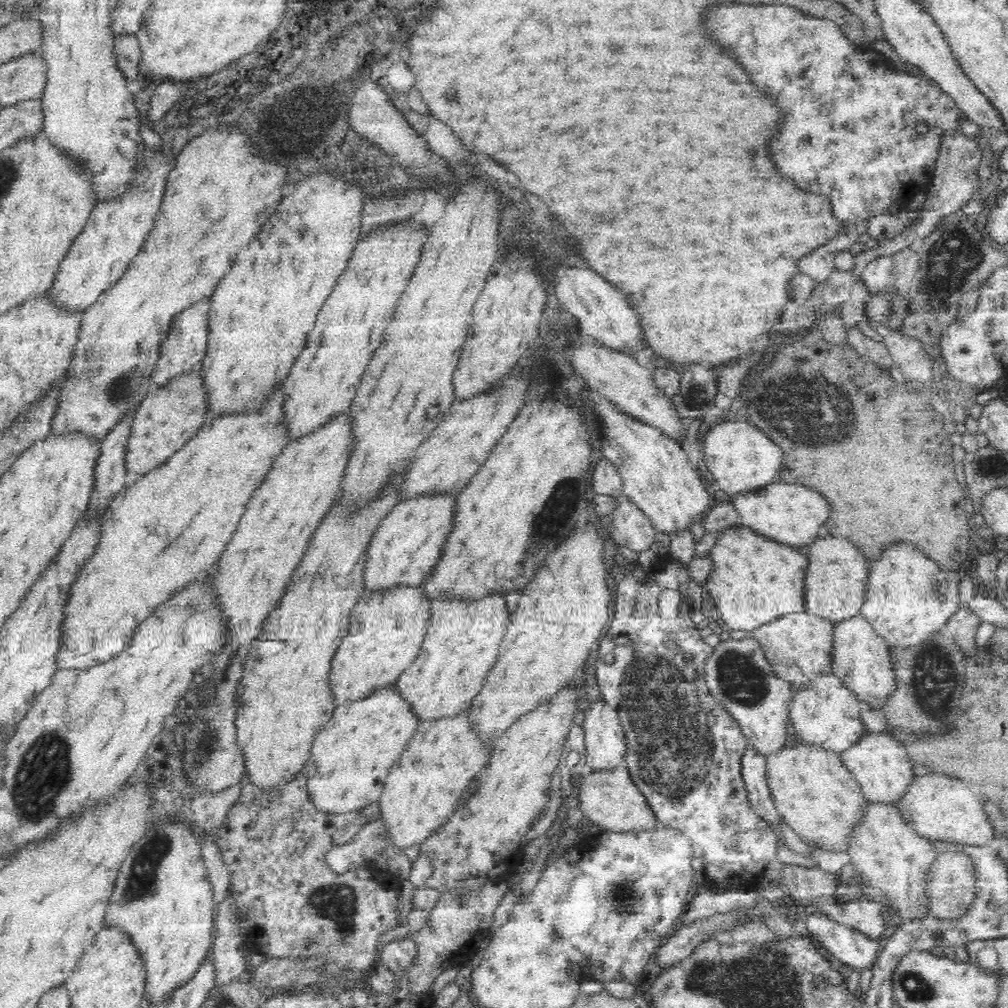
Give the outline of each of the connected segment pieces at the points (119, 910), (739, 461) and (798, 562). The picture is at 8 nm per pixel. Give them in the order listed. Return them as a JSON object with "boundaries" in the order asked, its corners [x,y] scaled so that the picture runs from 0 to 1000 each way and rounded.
{"boundaries":[[[[155,812],[155,815],[147,823],[147,829],[137,835],[127,853],[121,857],[104,911],[105,920],[115,920],[116,923],[130,927],[131,934],[138,939],[147,963],[144,987],[149,991],[150,997],[157,996],[170,982],[190,970],[191,964],[194,964],[210,942],[214,903],[211,887],[212,880],[199,846],[197,827],[192,819],[184,813]]],[[[716,417],[708,420],[699,433],[696,446],[700,454],[699,460],[714,488],[718,486],[720,491],[742,490],[775,477],[778,446],[774,446],[774,442],[770,442],[758,429],[748,423],[742,423],[740,419]]],[[[743,523],[720,524],[712,529],[711,539],[703,548],[708,557],[708,565],[697,581],[700,589],[706,590],[716,614],[725,625],[741,625],[746,629],[754,621],[764,619],[784,609],[800,607],[798,579],[802,569],[802,551],[796,545],[765,537]]]]}

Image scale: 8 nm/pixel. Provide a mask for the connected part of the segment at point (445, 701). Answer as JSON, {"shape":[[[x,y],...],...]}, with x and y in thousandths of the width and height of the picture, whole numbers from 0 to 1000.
{"shape":[[[498,588],[475,594],[453,594],[442,589],[437,595],[431,594],[428,605],[427,623],[417,649],[393,678],[419,714],[454,708],[466,700],[468,692],[478,685],[482,669],[492,659],[498,631],[506,619]]]}

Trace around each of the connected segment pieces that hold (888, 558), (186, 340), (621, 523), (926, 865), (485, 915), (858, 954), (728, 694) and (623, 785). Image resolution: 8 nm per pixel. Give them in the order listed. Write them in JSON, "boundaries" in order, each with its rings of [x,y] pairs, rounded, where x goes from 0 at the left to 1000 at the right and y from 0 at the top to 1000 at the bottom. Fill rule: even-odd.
{"boundaries":[[[[889,540],[863,560],[859,597],[855,611],[866,621],[882,643],[917,640],[927,629],[938,626],[941,613],[954,601],[951,598],[952,572],[938,567],[904,540]]],[[[209,294],[198,297],[190,304],[180,308],[170,319],[163,337],[159,341],[159,349],[154,359],[149,377],[155,382],[162,382],[178,371],[183,371],[188,366],[197,363],[204,353],[206,343],[206,326],[208,308],[210,304]]],[[[617,488],[613,490],[613,504],[606,511],[603,532],[614,542],[625,544],[629,548],[643,548],[651,538],[651,528],[646,516],[624,497]]],[[[863,796],[860,808],[849,821],[841,847],[852,869],[860,875],[863,885],[876,886],[881,893],[887,914],[915,914],[923,908],[921,867],[932,850],[929,838],[903,818],[889,799]]],[[[503,873],[482,876],[475,882],[444,882],[424,909],[423,918],[409,927],[414,945],[406,960],[405,977],[409,986],[425,984],[425,980],[440,962],[463,956],[473,946],[474,939],[484,930],[490,905],[505,883]]],[[[812,903],[800,910],[800,928],[807,928],[835,956],[849,962],[864,962],[873,948],[872,932],[864,932],[848,922],[823,913]]],[[[743,630],[737,635],[716,636],[708,643],[700,661],[700,676],[706,689],[734,717],[738,730],[752,748],[762,751],[779,744],[788,683],[772,673],[750,633]]],[[[619,756],[609,764],[580,764],[575,774],[574,801],[589,817],[607,825],[651,823],[657,819],[639,787],[629,777]]]]}

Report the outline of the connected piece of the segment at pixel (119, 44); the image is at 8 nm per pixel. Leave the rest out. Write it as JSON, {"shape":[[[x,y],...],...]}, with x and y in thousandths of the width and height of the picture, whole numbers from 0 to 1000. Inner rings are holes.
{"shape":[[[126,35],[115,39],[111,54],[117,69],[123,74],[126,81],[133,81],[140,77],[137,65],[141,61],[141,49],[139,49],[136,37]]]}

